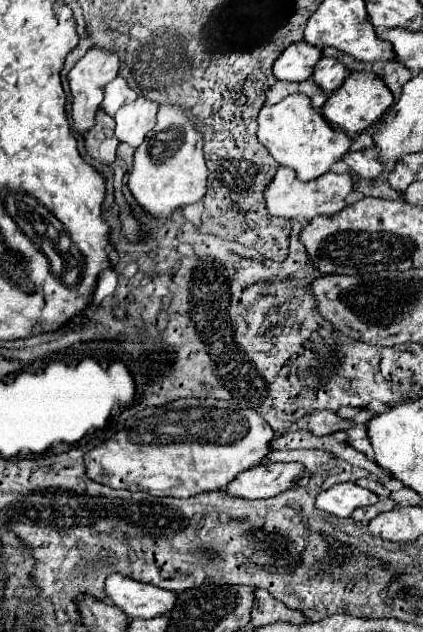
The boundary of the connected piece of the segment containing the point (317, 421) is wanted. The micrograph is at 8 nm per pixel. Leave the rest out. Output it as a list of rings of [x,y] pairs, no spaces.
[[[312,412],[308,418],[310,418],[310,432],[316,436],[334,434],[338,430],[350,430],[354,426],[352,420],[340,418],[336,412]]]

